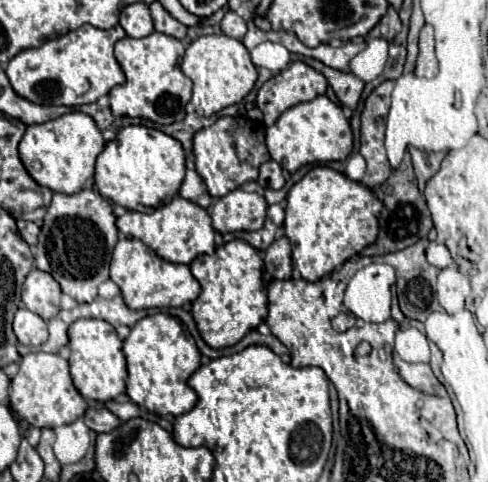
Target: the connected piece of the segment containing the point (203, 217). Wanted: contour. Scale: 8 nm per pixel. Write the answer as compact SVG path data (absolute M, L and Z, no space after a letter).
M174 196L170 204L156 208L150 214L142 212L126 212L116 220L118 230L126 238L138 238L142 240L150 250L154 250L160 258L176 264L190 264L200 254L214 254L216 250L216 230L212 228L210 214L198 206L196 202L184 200L182 196Z

